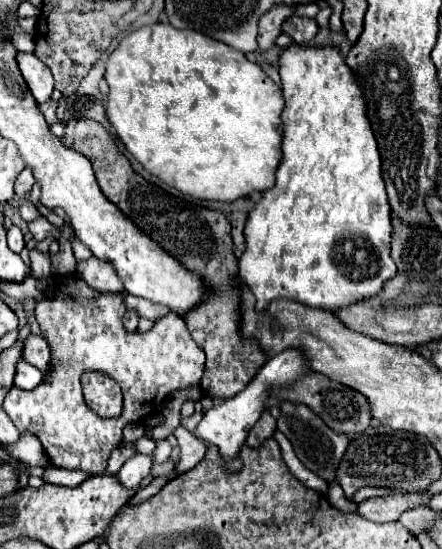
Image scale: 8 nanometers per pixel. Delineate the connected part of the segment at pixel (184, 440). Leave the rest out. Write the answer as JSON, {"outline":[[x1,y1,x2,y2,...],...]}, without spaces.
{"outline":[[181,425,173,434,175,434,179,448,181,448,181,460,177,462,177,470,179,470,179,474,183,474,183,472,195,468,205,458,207,444,199,442,193,434,189,434]]}

